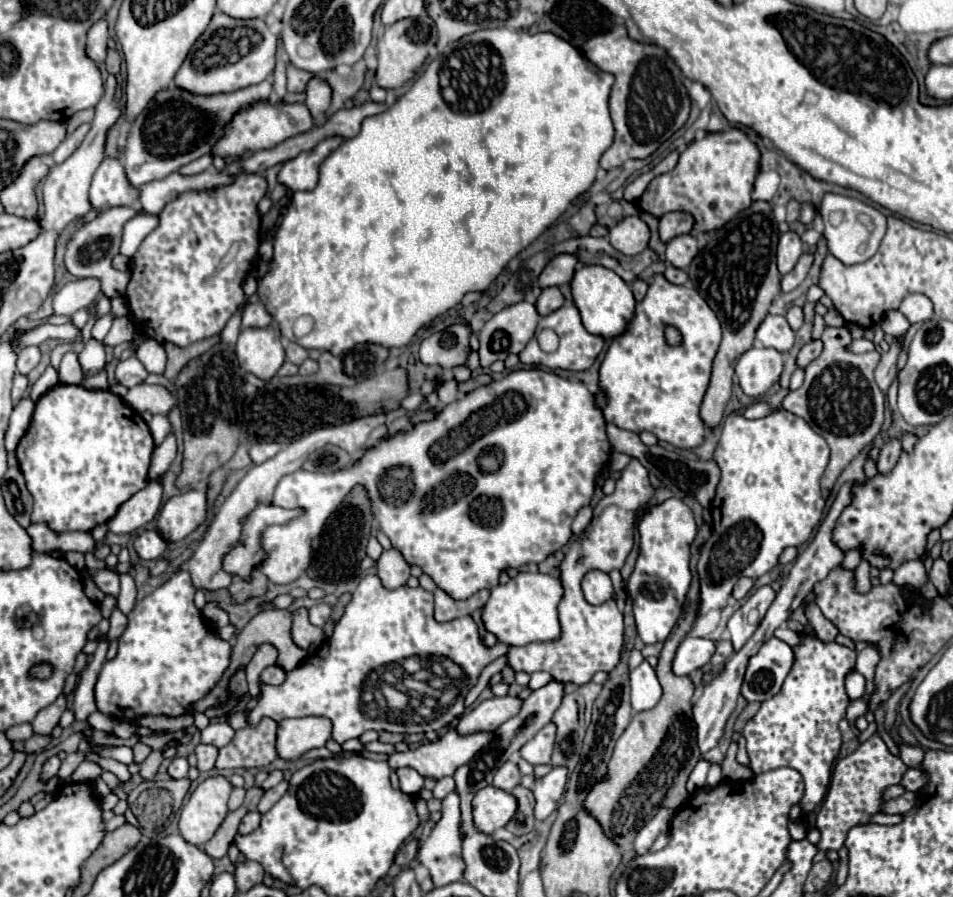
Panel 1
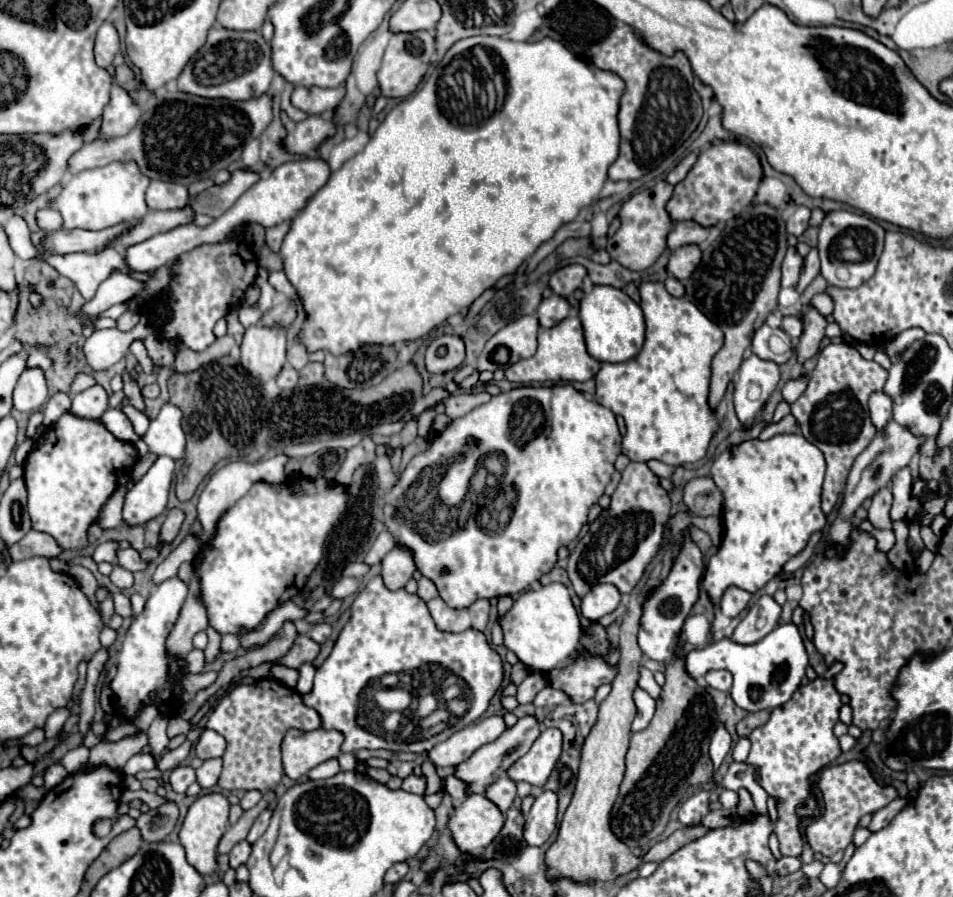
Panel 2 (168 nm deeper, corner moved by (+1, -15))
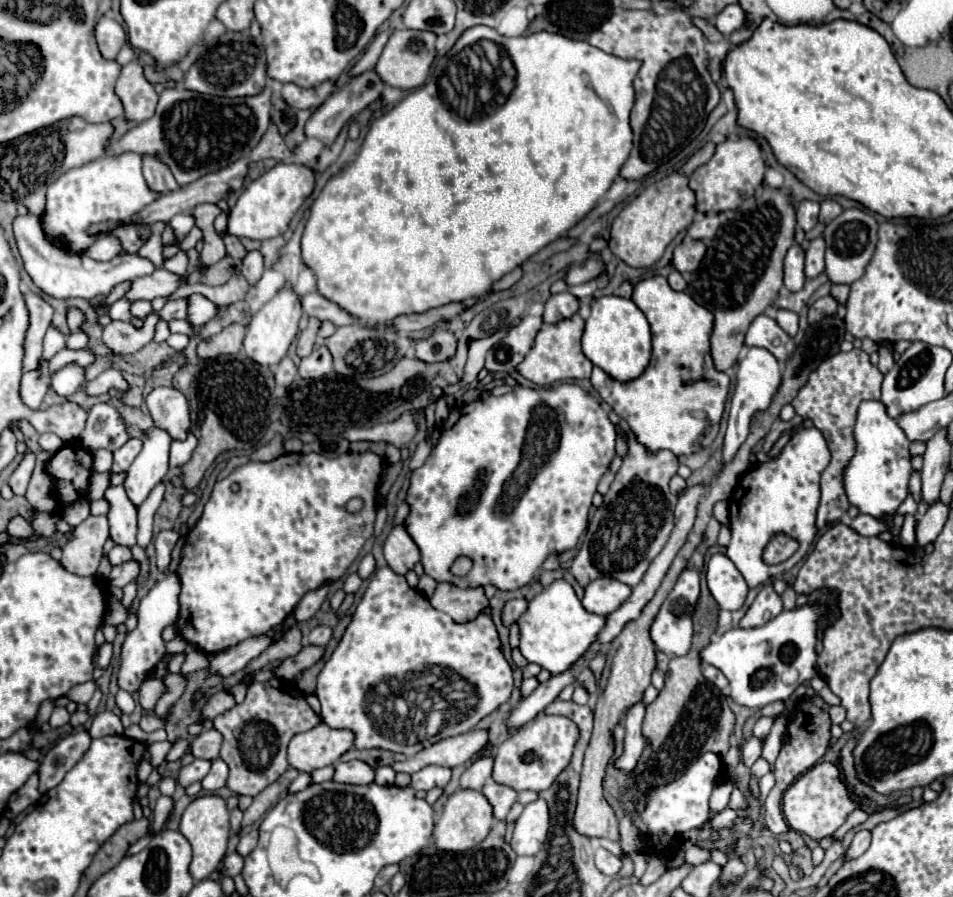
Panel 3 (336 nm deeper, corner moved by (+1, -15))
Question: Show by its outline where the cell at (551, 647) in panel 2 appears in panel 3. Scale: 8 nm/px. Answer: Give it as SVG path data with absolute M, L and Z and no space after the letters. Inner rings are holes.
M558 579L548 587L544 587L544 591L530 601L528 611L518 619L520 651L528 661L538 663L552 675L564 673L570 665L574 665L578 659L584 657L584 653L590 649L592 643L596 643L600 631L606 625L606 619L608 617L604 615L584 611L572 585L564 579Z

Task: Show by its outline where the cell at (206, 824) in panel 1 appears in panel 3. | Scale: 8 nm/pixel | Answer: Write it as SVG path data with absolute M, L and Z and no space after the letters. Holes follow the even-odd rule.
M204 795L194 799L180 821L180 833L190 841L192 845L192 863L190 863L190 875L194 877L194 881L204 881L210 877L210 873L220 865L220 861L224 859L226 853L226 843L230 831L229 811L226 809L226 803L222 797L218 795Z

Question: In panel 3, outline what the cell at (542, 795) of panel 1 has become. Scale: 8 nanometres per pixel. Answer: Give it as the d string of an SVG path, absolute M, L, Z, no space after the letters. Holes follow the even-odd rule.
M538 799L524 807L512 833L510 847L516 855L536 855L548 835L548 805Z

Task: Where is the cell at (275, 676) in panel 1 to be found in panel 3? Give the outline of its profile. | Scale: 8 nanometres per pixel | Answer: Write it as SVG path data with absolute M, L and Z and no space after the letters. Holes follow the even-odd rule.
M272 677L270 681L250 685L244 703L234 705L214 719L214 729L224 737L220 757L230 767L228 789L238 795L256 797L290 767L286 759L290 739L296 733L312 729L318 721L320 717L306 703L304 693L290 681Z

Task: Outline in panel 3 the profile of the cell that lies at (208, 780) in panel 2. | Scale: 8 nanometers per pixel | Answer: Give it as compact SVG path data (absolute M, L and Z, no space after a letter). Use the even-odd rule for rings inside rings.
M214 759L210 773L202 779L202 787L206 791L218 791L226 785L226 779L228 779L228 765L222 759Z

